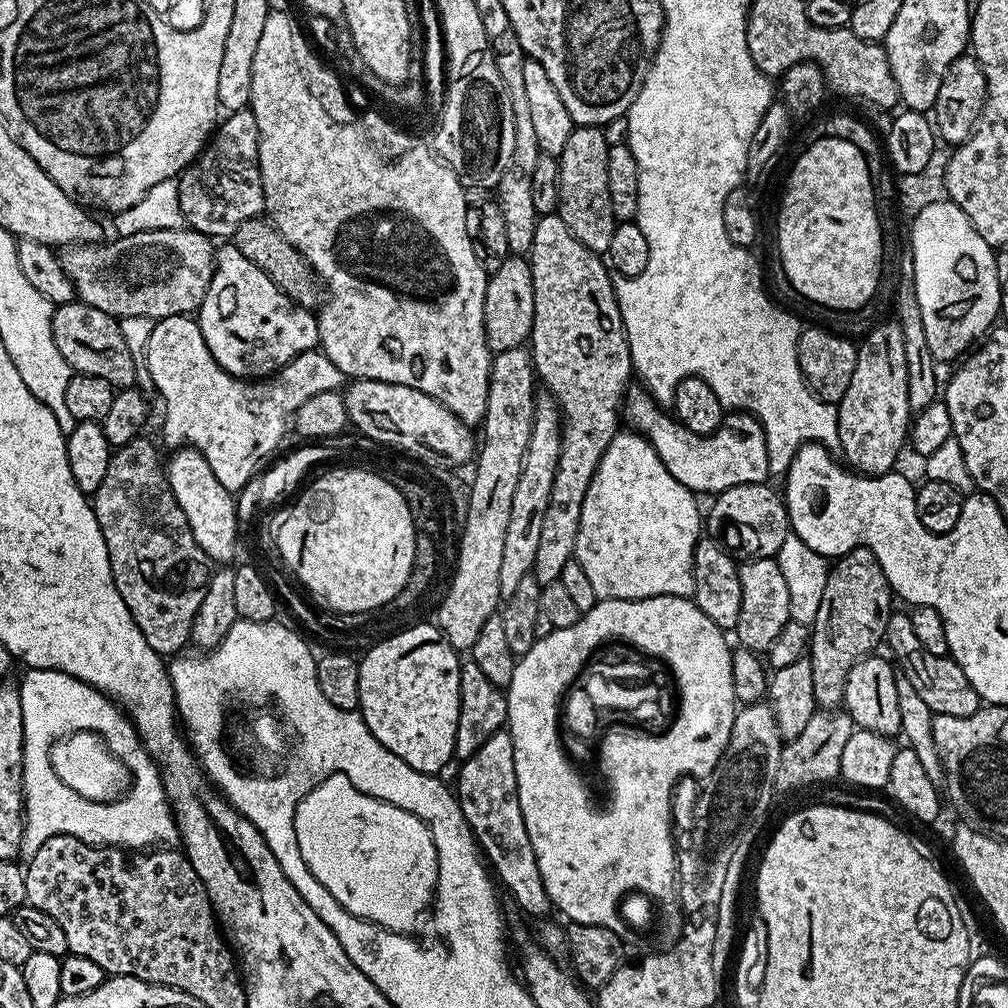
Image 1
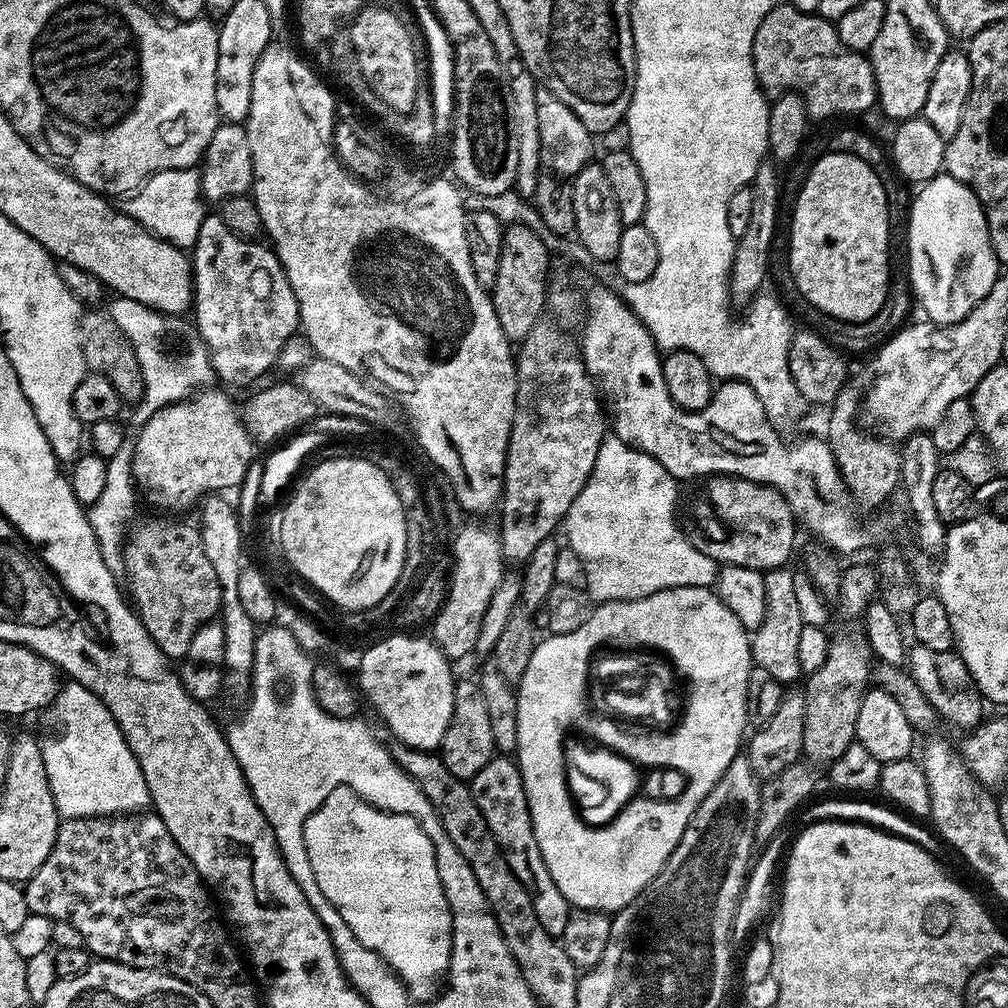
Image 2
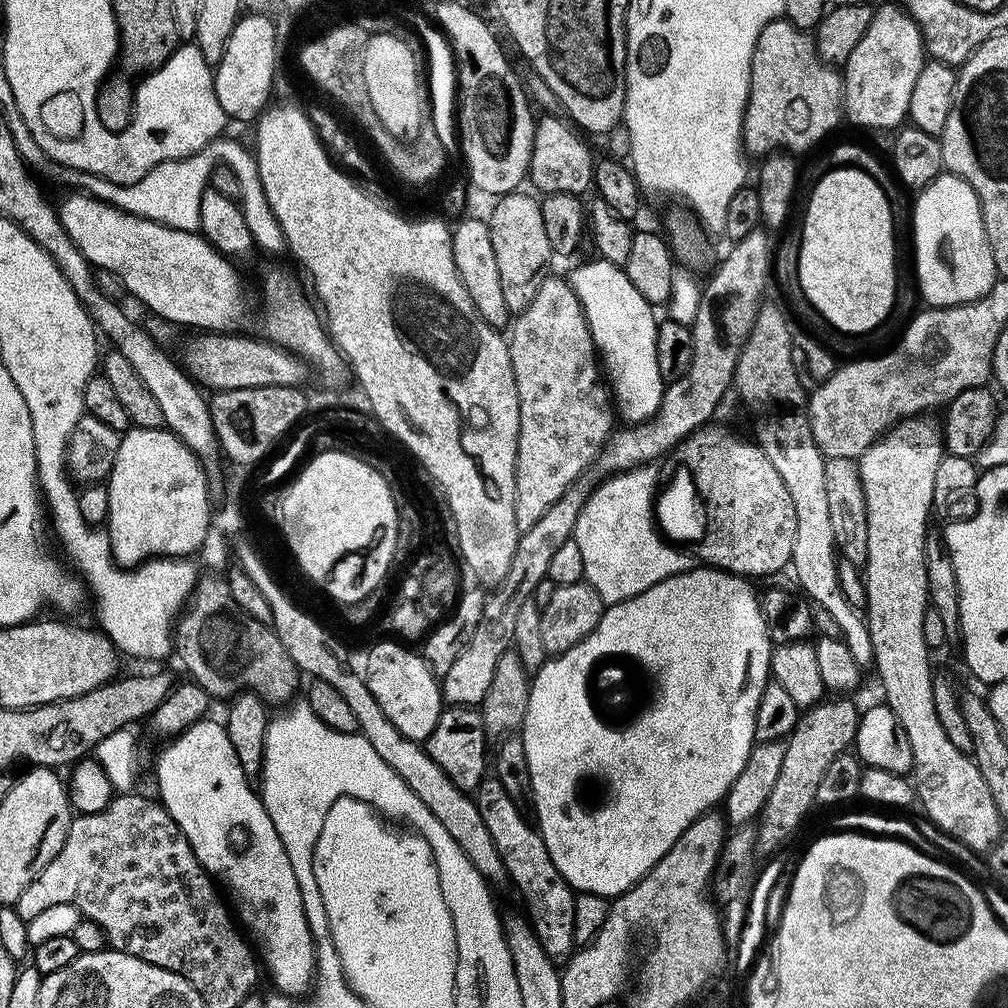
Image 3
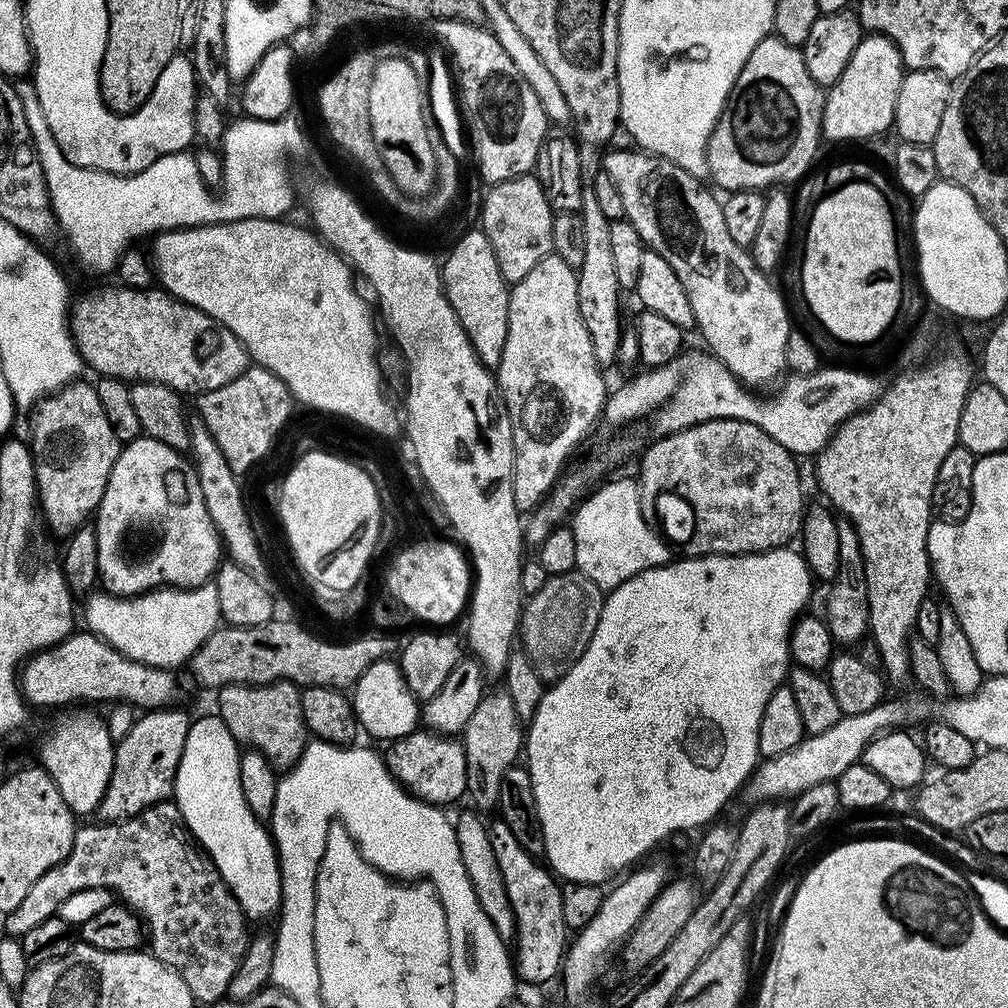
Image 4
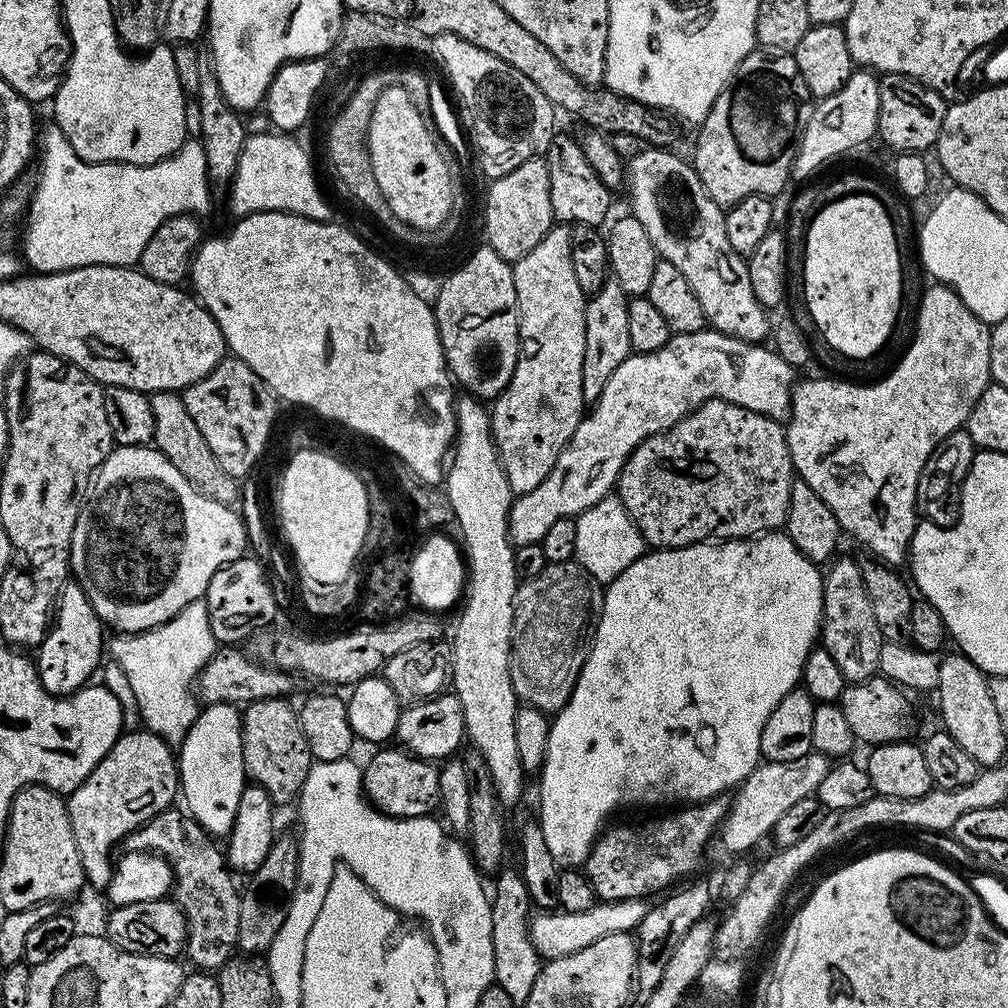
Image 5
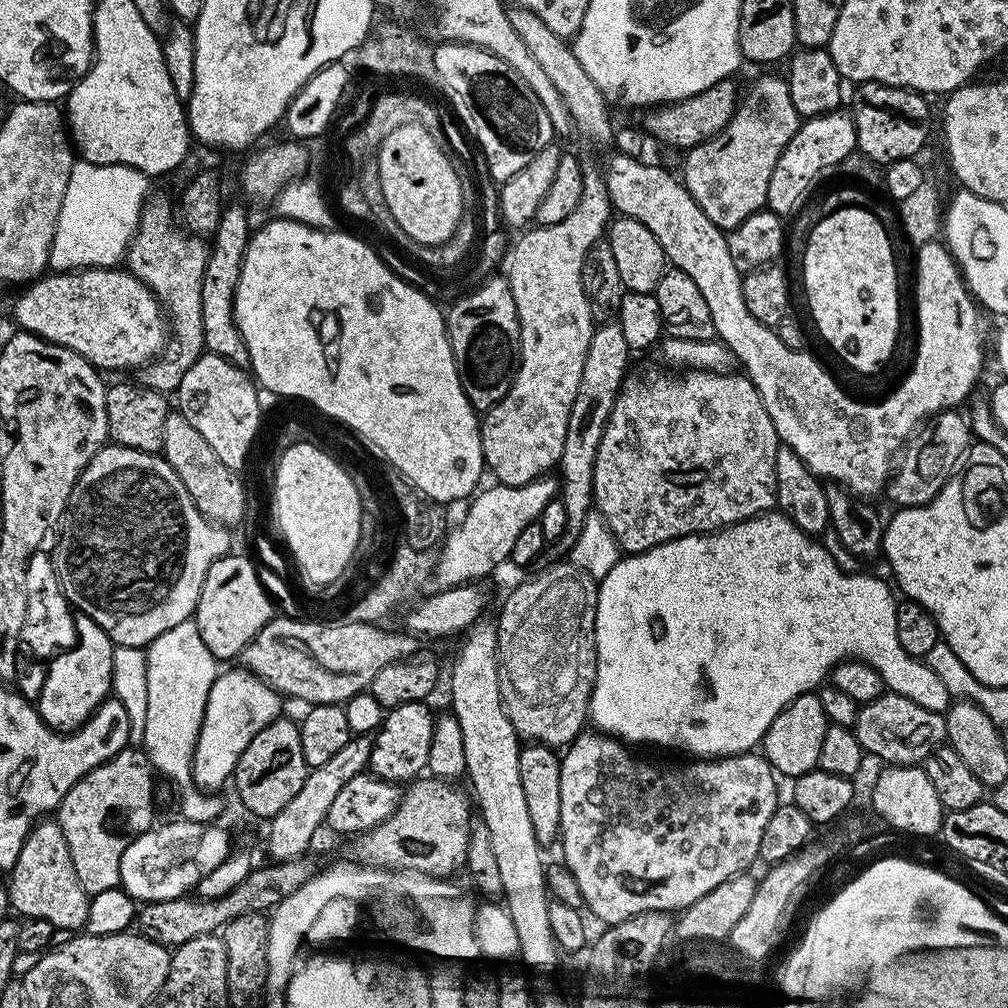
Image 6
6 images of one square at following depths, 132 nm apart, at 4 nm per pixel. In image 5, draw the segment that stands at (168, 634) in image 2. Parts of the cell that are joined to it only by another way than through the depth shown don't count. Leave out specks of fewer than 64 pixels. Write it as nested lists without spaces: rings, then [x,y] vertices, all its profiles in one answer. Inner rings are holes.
[[[284,698],[275,700],[255,700],[247,705],[242,712],[242,762],[244,763],[245,777],[251,783],[262,786],[266,794],[270,794],[273,805],[288,804],[297,799],[306,782],[308,772],[312,769],[313,759],[310,754],[310,746],[306,746],[306,734],[302,734],[300,717],[295,707],[288,705]]]

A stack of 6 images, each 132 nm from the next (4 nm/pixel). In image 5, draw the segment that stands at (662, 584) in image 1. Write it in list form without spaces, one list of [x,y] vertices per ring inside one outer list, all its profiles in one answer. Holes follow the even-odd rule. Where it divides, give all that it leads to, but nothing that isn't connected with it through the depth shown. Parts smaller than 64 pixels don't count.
[[[615,494],[602,497],[594,506],[575,517],[575,522],[578,526],[578,542],[574,559],[602,586],[611,584],[618,574],[622,574],[622,570],[626,570],[626,566],[633,564],[646,551],[644,535]]]

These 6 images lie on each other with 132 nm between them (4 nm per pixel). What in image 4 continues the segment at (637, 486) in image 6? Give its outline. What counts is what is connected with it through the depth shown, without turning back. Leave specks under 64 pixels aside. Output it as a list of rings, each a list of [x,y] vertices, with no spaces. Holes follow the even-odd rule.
[[[707,420],[701,424],[695,424],[689,428],[683,428],[680,432],[669,432],[661,435],[660,440],[656,440],[648,449],[643,449],[644,457],[640,460],[640,476],[638,475],[638,487],[640,489],[640,505],[642,514],[649,522],[655,521],[655,516],[660,519],[659,531],[663,539],[669,545],[681,548],[685,557],[689,556],[741,556],[751,552],[769,552],[772,548],[783,548],[791,545],[800,535],[800,528],[804,525],[804,514],[806,503],[804,504],[804,488],[800,485],[800,472],[796,469],[797,457],[793,456],[766,430],[754,426],[750,422],[741,420]]]

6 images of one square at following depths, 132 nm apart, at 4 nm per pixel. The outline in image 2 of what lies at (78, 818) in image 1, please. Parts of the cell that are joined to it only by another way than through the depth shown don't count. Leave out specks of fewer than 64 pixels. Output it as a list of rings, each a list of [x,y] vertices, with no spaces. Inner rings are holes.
[[[68,682],[50,705],[52,720],[60,733],[42,744],[46,778],[61,817],[139,814],[149,807],[150,797],[142,766],[130,750],[118,722],[86,686]]]

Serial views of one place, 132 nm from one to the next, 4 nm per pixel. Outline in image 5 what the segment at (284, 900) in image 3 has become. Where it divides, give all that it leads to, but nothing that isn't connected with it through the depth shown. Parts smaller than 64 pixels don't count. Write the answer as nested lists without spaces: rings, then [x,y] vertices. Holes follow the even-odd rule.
[[[210,704],[199,709],[194,726],[190,726],[190,730],[186,734],[186,738],[178,746],[178,771],[180,773],[180,788],[182,789],[182,800],[186,805],[187,811],[190,813],[193,820],[197,820],[200,825],[204,827],[204,831],[213,838],[227,837],[228,833],[232,830],[232,823],[236,817],[238,810],[238,798],[242,798],[242,790],[246,783],[244,774],[244,763],[242,762],[242,730],[244,729],[242,723],[242,712],[237,705],[234,704]]]

